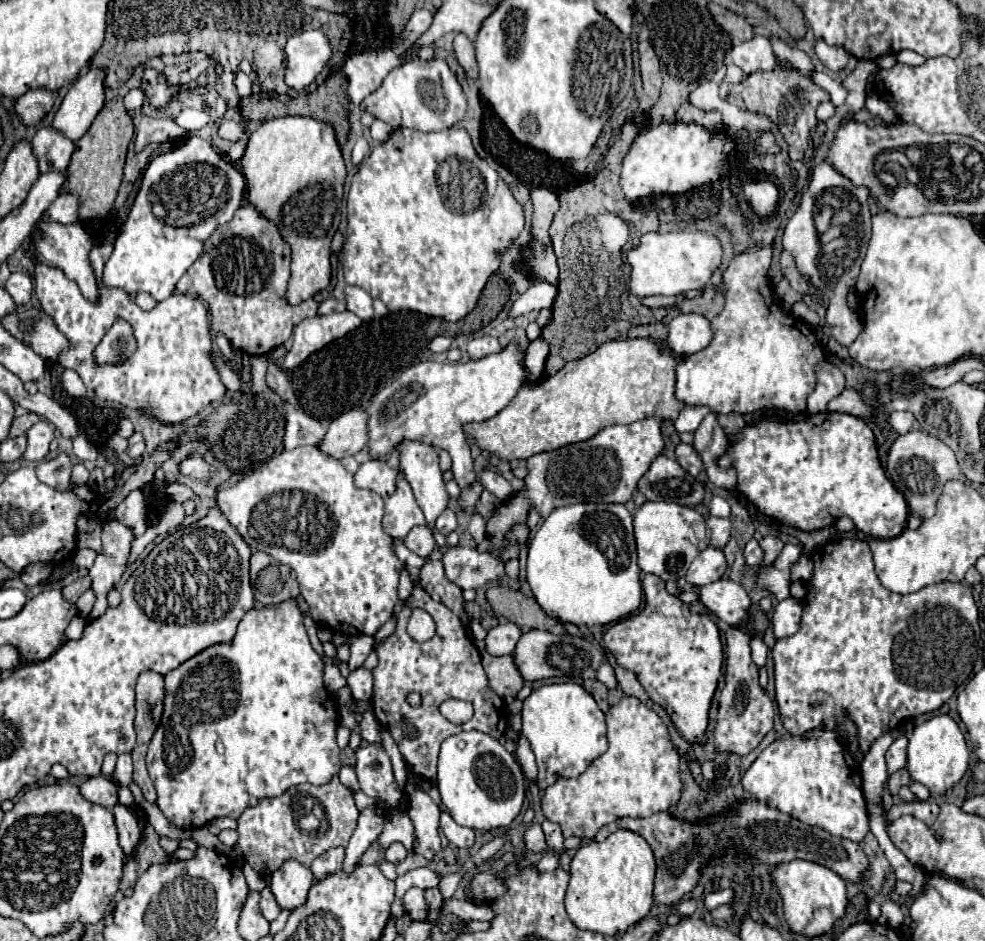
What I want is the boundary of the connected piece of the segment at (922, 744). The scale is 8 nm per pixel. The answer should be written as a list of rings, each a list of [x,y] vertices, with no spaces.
[[[935,715],[929,721],[915,727],[909,735],[909,755],[907,769],[913,781],[923,783],[931,795],[941,795],[949,787],[953,787],[969,767],[969,751],[965,737],[956,721],[949,715]]]

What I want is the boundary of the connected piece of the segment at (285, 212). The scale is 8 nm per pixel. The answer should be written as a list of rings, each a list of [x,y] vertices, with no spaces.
[[[279,117],[257,125],[249,135],[243,157],[239,159],[245,175],[247,199],[273,221],[293,249],[291,279],[285,299],[289,305],[313,297],[331,281],[331,239],[341,219],[341,199],[345,183],[345,163],[331,125],[311,117]]]

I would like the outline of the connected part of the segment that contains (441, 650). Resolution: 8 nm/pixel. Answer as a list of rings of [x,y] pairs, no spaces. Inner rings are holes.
[[[415,587],[409,603],[399,613],[399,623],[395,633],[377,647],[379,665],[373,669],[373,711],[381,727],[387,727],[387,731],[393,735],[393,739],[399,745],[399,751],[411,771],[419,777],[425,777],[427,781],[435,783],[437,777],[437,753],[439,745],[455,733],[477,729],[481,733],[487,733],[495,739],[499,739],[507,729],[507,713],[505,703],[501,697],[497,697],[487,683],[487,675],[481,667],[479,651],[475,649],[473,641],[467,639],[465,629],[455,613],[451,613],[445,605],[433,601],[425,589]],[[419,607],[431,613],[435,619],[437,631],[435,637],[431,637],[425,643],[417,643],[407,633],[407,621],[411,617],[411,611]],[[417,691],[423,697],[421,707],[411,707],[405,697],[407,693]],[[445,699],[465,699],[475,705],[475,713],[467,723],[453,725],[449,723],[441,713],[439,705]]]

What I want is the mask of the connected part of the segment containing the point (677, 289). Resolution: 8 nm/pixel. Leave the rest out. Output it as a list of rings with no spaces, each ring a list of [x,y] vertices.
[[[669,231],[645,233],[639,245],[625,251],[631,265],[629,291],[637,297],[647,295],[681,295],[689,289],[703,289],[713,271],[721,263],[721,243],[717,237],[699,231]]]

